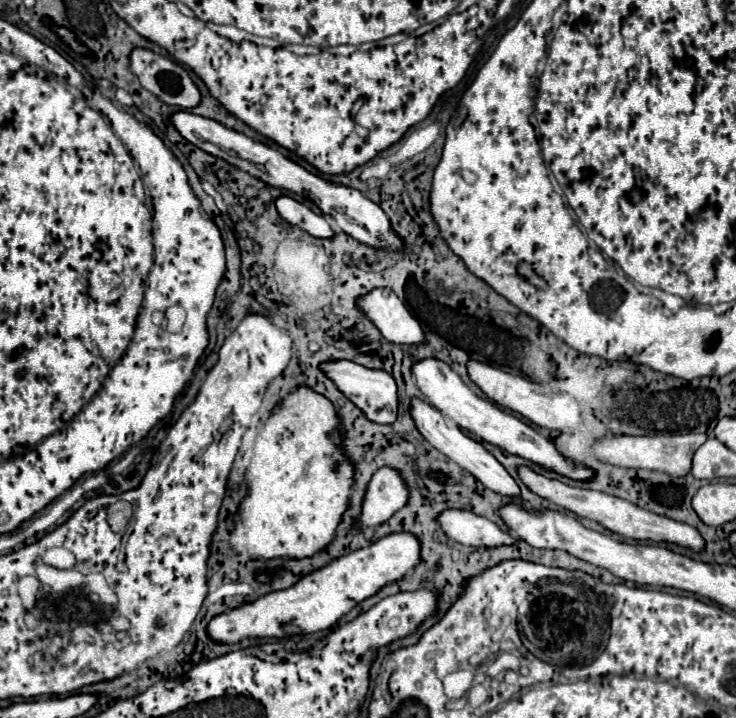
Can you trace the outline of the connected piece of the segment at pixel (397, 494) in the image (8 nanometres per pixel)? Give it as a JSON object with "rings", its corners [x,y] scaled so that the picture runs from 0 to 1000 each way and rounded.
{"rings":[[[516,650],[497,681],[492,723],[486,734],[489,737],[511,734],[527,726],[552,701],[554,701],[554,675],[546,659],[533,650]]]}

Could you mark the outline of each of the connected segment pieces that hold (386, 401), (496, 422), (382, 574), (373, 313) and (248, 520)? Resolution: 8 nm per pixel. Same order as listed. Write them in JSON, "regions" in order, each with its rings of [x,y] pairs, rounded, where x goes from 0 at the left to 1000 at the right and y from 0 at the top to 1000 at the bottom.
{"regions":[[[[446,503],[438,506],[435,514],[457,533],[457,539],[484,564],[492,570],[492,575],[516,592],[530,592],[541,581],[541,536],[535,525],[524,517],[511,517],[511,514],[497,514],[486,506],[478,503]]],[[[576,500],[576,503],[568,503],[560,511],[560,517],[563,517],[565,533],[568,533],[571,545],[579,550],[579,556],[590,567],[595,567],[603,578],[609,578],[614,586],[620,586],[628,597],[644,603],[652,614],[674,620],[693,634],[704,634],[715,642],[734,648],[739,656],[753,656],[777,670],[804,670],[810,664],[810,659],[802,650],[780,645],[777,639],[761,634],[761,628],[753,623],[753,617],[747,611],[742,611],[739,606],[734,606],[728,597],[723,597],[717,589],[712,589],[709,584],[704,584],[693,575],[685,575],[668,558],[655,556],[647,547],[641,547],[633,539],[633,533],[606,506],[595,503],[595,500]]],[[[554,742],[524,745],[508,753],[503,762],[478,767],[448,787],[416,801],[394,820],[372,823],[351,831],[345,840],[315,848],[291,859],[283,870],[283,882],[299,896],[323,896],[334,887],[397,887],[440,879],[454,870],[465,857],[470,857],[481,843],[511,829],[522,815],[549,806],[571,784],[571,753]]],[[[508,403],[486,416],[486,428],[516,458],[516,464],[538,481],[576,478],[576,461],[565,442],[552,430],[533,403]]],[[[405,539],[402,545],[391,547],[359,586],[345,617],[342,645],[337,650],[337,656],[342,656],[337,664],[337,687],[318,717],[315,740],[318,748],[340,748],[337,773],[342,781],[372,776],[416,779],[427,776],[454,753],[457,737],[476,706],[484,659],[484,648],[465,623],[467,600],[462,592],[465,586],[462,578],[457,578],[454,561],[440,556],[440,550],[432,545],[424,545],[424,539]]]]}

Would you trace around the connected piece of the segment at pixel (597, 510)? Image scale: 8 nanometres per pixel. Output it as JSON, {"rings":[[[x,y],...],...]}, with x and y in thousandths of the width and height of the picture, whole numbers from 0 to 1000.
{"rings":[[[707,650],[704,659],[707,659],[707,667],[726,687],[731,687],[734,692],[739,692],[739,695],[750,698],[753,703],[766,706],[766,709],[788,717],[788,720],[813,726],[821,737],[826,737],[832,742],[840,742],[840,745],[845,745],[851,751],[889,753],[889,756],[902,753],[902,756],[924,759],[924,762],[932,762],[932,765],[940,765],[940,767],[957,767],[957,762],[959,762],[957,748],[940,731],[932,731],[932,728],[924,728],[924,726],[916,726],[916,723],[902,723],[899,717],[886,717],[886,712],[875,712],[872,706],[864,706],[861,701],[853,701],[853,698],[848,698],[842,692],[832,692],[832,689],[823,689],[823,687],[815,687],[815,684],[804,684],[804,681],[766,675],[766,673],[761,673],[755,667],[745,667],[739,662],[731,662],[731,659],[726,659],[717,650]]]}

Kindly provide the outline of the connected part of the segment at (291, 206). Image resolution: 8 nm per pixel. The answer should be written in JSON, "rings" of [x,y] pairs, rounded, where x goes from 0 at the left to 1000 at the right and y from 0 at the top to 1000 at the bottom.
{"rings":[[[397,274],[375,277],[375,291],[386,308],[391,308],[394,313],[421,325],[429,333],[451,333],[454,330],[454,322],[446,313],[440,299],[427,297],[421,288],[416,288],[413,283],[408,283]]]}

